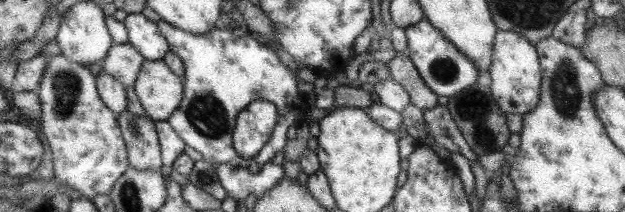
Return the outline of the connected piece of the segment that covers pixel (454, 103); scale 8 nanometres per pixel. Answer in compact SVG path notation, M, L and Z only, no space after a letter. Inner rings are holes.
M488 72L480 73L474 87L466 87L460 94L449 97L447 108L464 139L477 155L486 155L504 150L510 133L506 126L506 114L496 103L490 90L491 79Z

